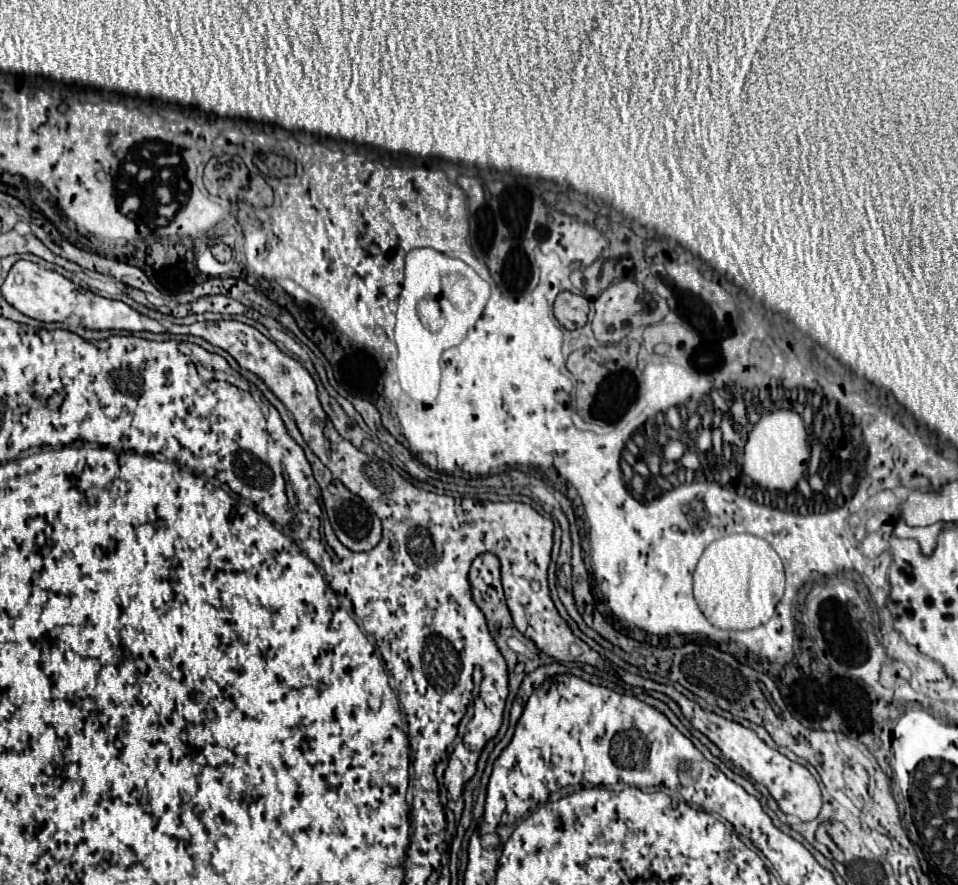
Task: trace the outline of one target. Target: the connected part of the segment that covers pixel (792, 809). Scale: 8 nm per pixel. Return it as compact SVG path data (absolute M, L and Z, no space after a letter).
M673 691L673 701L681 707L683 715L691 721L691 725L701 731L703 735L707 735L723 753L725 759L729 759L735 767L743 769L753 781L765 785L769 789L769 793L773 795L773 799L777 801L779 809L785 815L795 815L801 821L813 821L819 811L821 811L821 791L819 785L815 781L815 777L799 763L789 761L785 755L781 755L779 751L767 747L755 731L735 723L735 721L727 721L715 713L707 713L703 711L697 703L689 701L685 695Z

